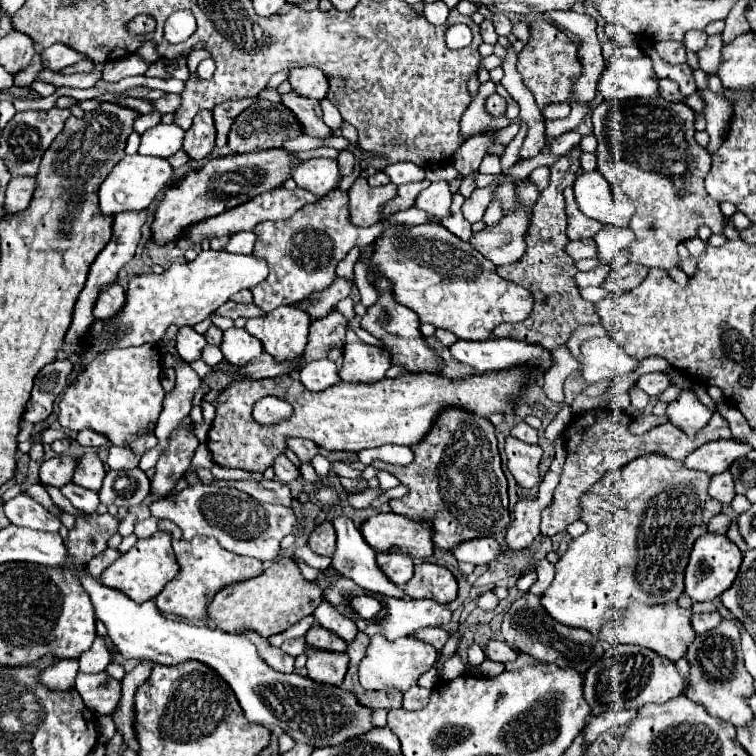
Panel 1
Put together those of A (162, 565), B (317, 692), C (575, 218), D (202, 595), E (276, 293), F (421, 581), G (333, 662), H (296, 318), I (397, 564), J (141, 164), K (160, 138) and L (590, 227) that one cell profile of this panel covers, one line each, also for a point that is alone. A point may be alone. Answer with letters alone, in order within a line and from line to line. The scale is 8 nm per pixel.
A
B
C L
D
E
F
G
H
I
J
K

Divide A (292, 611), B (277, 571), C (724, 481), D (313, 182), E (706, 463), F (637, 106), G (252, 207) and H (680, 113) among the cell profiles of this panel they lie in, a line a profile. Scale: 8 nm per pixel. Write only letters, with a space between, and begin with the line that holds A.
A B
C
D
E
F H
G

